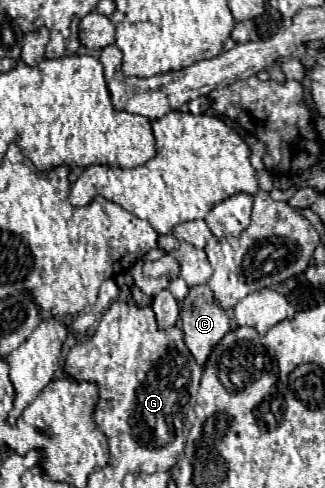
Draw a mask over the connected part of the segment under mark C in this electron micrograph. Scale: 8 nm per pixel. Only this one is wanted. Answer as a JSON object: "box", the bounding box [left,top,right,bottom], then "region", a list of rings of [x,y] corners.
{"box":[180,285,230,369],"region":[[[200,285],[192,287],[188,297],[182,301],[180,317],[184,343],[196,363],[204,369],[208,353],[212,353],[220,339],[230,331],[228,315],[214,303],[212,291],[206,285]]]}

